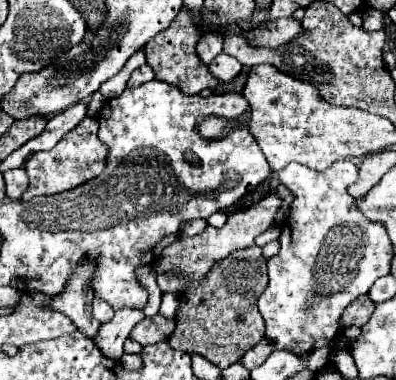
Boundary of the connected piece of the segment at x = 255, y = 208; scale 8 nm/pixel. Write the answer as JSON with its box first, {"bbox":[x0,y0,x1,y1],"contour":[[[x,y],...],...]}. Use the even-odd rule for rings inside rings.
{"bbox":[156,192,282,292],"contour":[[[270,192],[268,196],[264,196],[260,202],[252,204],[246,210],[238,210],[232,212],[228,216],[228,222],[222,228],[214,228],[214,226],[206,226],[204,232],[188,238],[188,236],[178,236],[176,242],[172,242],[158,258],[156,262],[156,278],[158,278],[158,286],[162,292],[180,292],[188,282],[200,282],[204,278],[204,274],[212,268],[212,264],[216,264],[220,258],[226,258],[230,252],[240,250],[240,248],[248,248],[254,246],[254,238],[258,234],[262,234],[264,230],[268,230],[274,224],[274,216],[276,212],[282,208],[282,198],[276,192]],[[168,270],[180,270],[180,276],[172,276],[166,274]]]}

